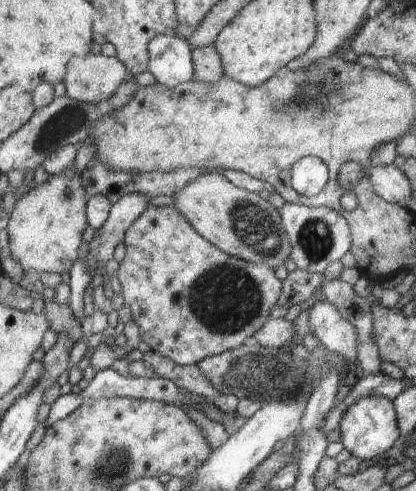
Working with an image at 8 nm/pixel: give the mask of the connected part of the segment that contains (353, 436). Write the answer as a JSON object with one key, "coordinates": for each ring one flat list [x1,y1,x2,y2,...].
{"coordinates":[[379,395,361,397,349,406,340,420,341,444,360,461,372,460,374,456,386,456,386,452,400,436,396,422,395,407,391,399]]}

